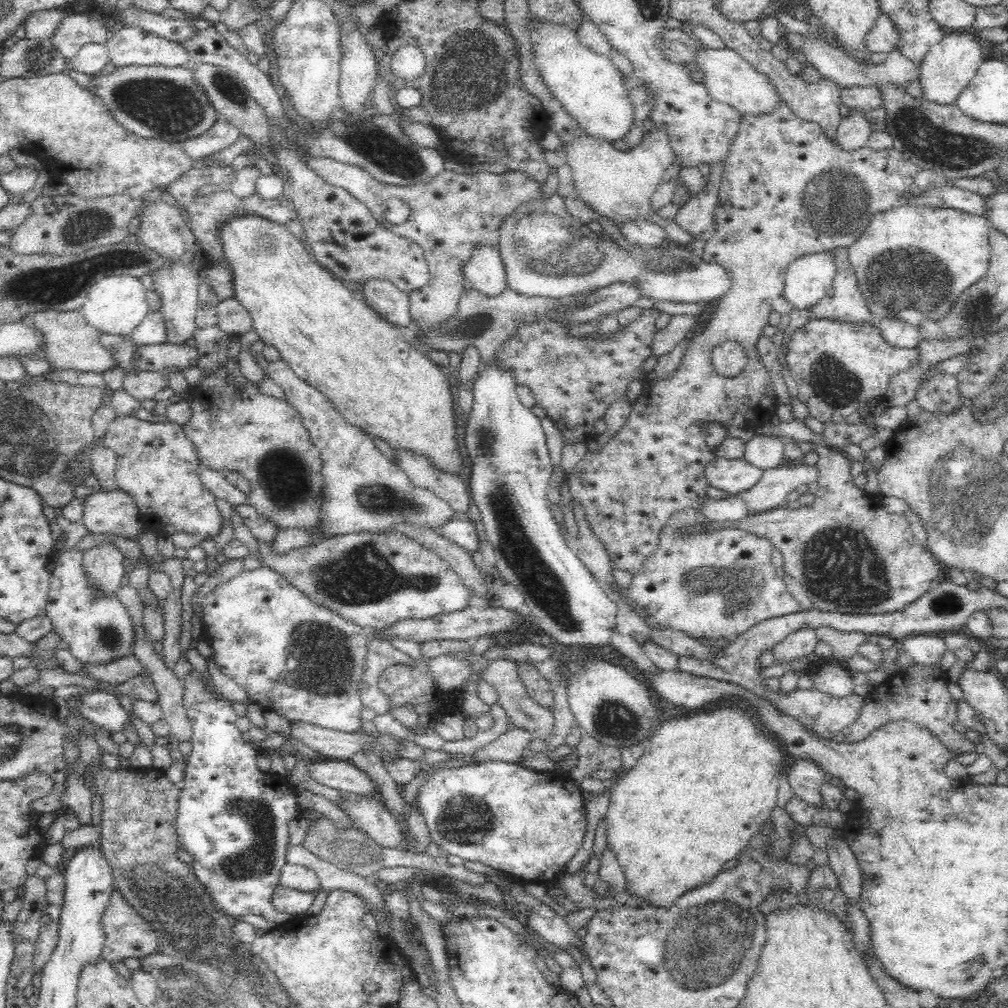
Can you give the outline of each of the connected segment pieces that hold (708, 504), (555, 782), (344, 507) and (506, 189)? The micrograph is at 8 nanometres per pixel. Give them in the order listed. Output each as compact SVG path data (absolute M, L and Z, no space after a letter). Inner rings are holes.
M736 495L724 500L707 499L698 509L699 514L707 520L716 522L738 522L752 514L746 502Z
M488 761L437 769L418 788L417 806L428 826L431 840L440 851L464 860L482 862L538 890L557 880L564 865L586 840L585 797L568 772L536 772L514 763Z
M272 361L265 372L284 391L287 403L299 412L321 455L325 484L318 542L336 535L388 532L398 523L441 531L443 524L454 518L448 503L430 490L412 485L406 473L376 448L363 429L344 420L335 406L317 388L298 378L286 362Z
M304 156L304 163L328 184L347 190L363 202L383 228L422 247L429 266L429 280L426 286L409 293L409 311L412 322L423 330L438 328L444 320L450 320L456 314L464 290L462 266L470 258L472 250L478 244L499 246L502 220L520 204L543 198L541 184L524 171L465 175L444 169L428 184L394 186L380 182L357 166L328 157ZM390 198L401 198L410 207L406 224L396 226L384 218L382 204Z

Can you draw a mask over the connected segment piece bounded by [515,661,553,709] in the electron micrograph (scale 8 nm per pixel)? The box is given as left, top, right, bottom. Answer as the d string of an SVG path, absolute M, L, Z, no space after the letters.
M516 661L515 663L518 677L520 677L528 696L544 709L552 709L553 693L546 678L534 664L530 664L528 661Z

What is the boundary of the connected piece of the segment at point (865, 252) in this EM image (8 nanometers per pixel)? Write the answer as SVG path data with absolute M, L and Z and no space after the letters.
M900 202L874 215L864 233L846 249L875 320L894 317L918 328L922 320L945 317L958 295L986 274L991 230L984 216L955 208Z

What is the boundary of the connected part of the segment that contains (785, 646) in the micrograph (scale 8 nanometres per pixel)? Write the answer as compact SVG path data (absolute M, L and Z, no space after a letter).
M800 627L791 632L784 640L771 648L776 663L789 662L806 656L813 658L814 648L818 642L816 629L812 627Z

